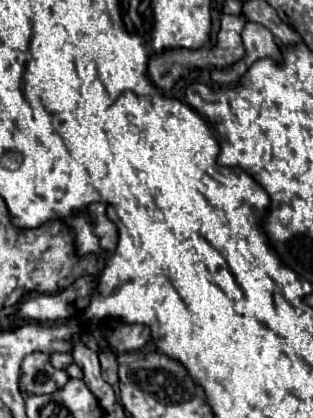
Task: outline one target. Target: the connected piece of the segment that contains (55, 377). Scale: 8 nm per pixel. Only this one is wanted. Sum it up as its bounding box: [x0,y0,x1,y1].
[21,352,69,394]

